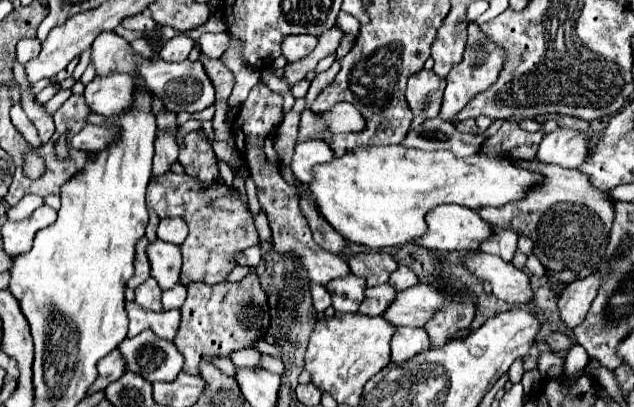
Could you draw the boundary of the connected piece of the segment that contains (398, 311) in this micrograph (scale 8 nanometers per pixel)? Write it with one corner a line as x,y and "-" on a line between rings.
416,284
396,296
396,300
382,312
382,318
392,326
422,328
428,318
442,306
442,294
430,284

